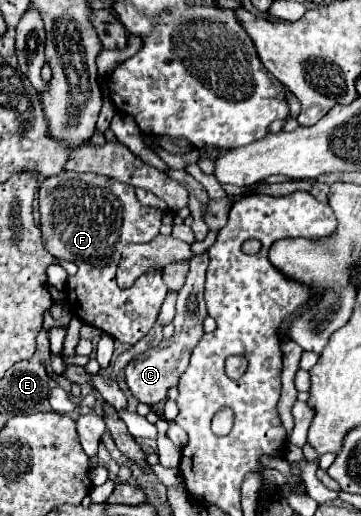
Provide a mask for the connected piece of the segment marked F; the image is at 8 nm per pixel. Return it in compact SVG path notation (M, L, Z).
M60 172L58 176L46 178L40 184L38 198L40 198L40 232L42 232L44 248L52 256L64 258L78 266L76 276L68 278L68 282L66 282L66 302L72 308L74 316L78 316L82 322L110 334L112 338L116 338L124 344L136 344L140 338L144 338L148 334L148 330L158 320L160 306L166 298L168 288L162 280L162 270L150 268L128 290L120 290L116 284L116 268L122 258L124 246L144 244L158 236L160 226L162 226L160 224L162 210L142 206L136 198L136 192L132 186L112 182L112 178L100 178L98 174Z

